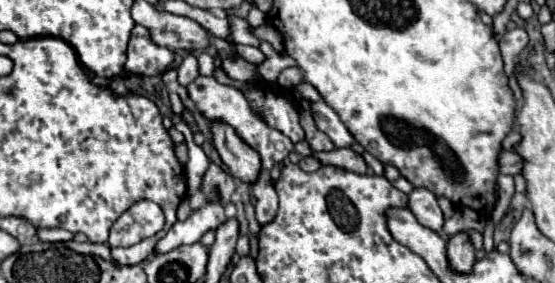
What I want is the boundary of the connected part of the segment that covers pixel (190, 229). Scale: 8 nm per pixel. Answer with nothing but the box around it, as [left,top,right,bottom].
[154,203,226,255]

